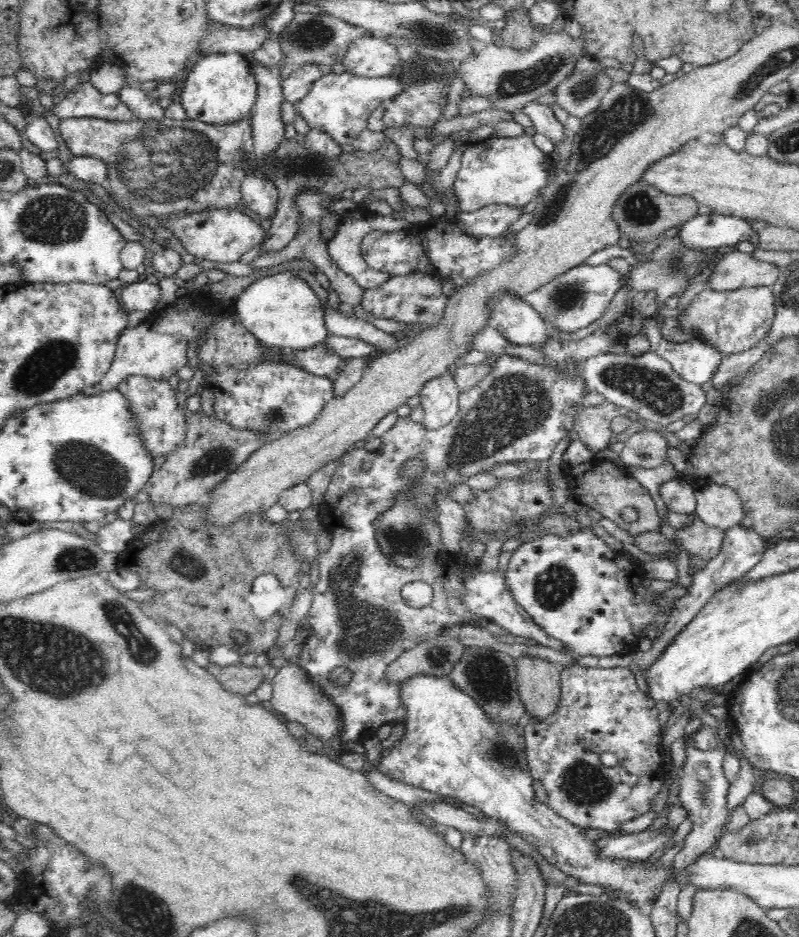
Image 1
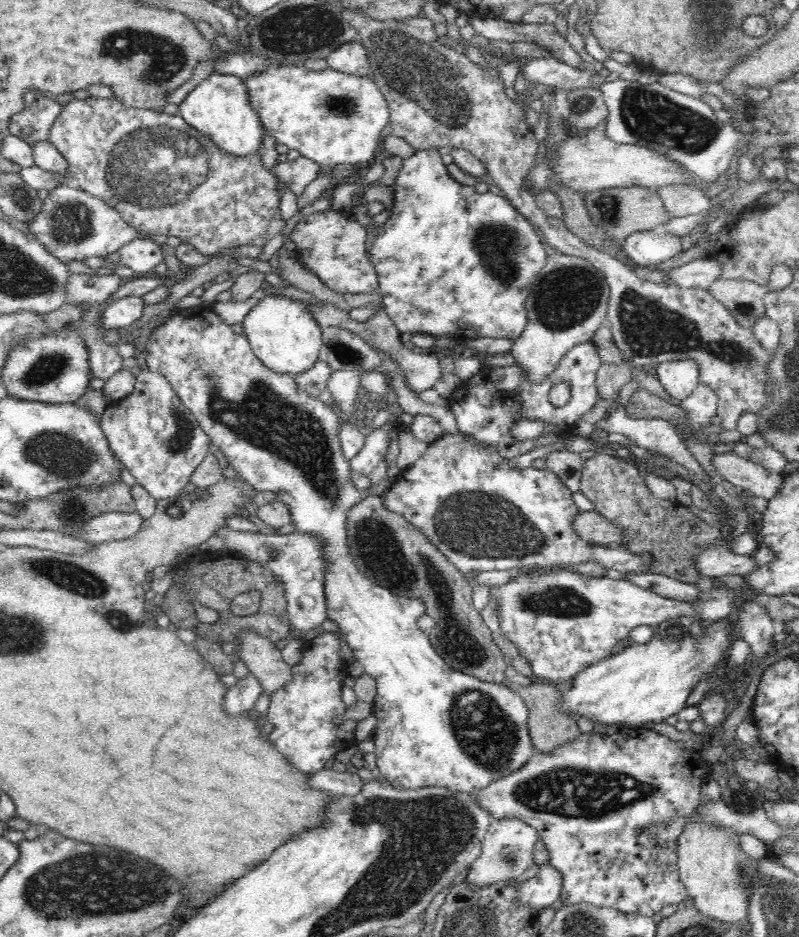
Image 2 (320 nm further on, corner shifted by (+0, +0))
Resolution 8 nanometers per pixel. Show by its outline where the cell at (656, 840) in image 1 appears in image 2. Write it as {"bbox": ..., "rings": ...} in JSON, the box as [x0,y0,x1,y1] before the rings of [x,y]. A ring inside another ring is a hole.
{"bbox":[514,866,562,912],"rings":[[[548,866],[516,888],[514,903],[522,907],[532,907],[534,911],[540,912],[554,904],[560,898],[561,892],[562,873]]]}

